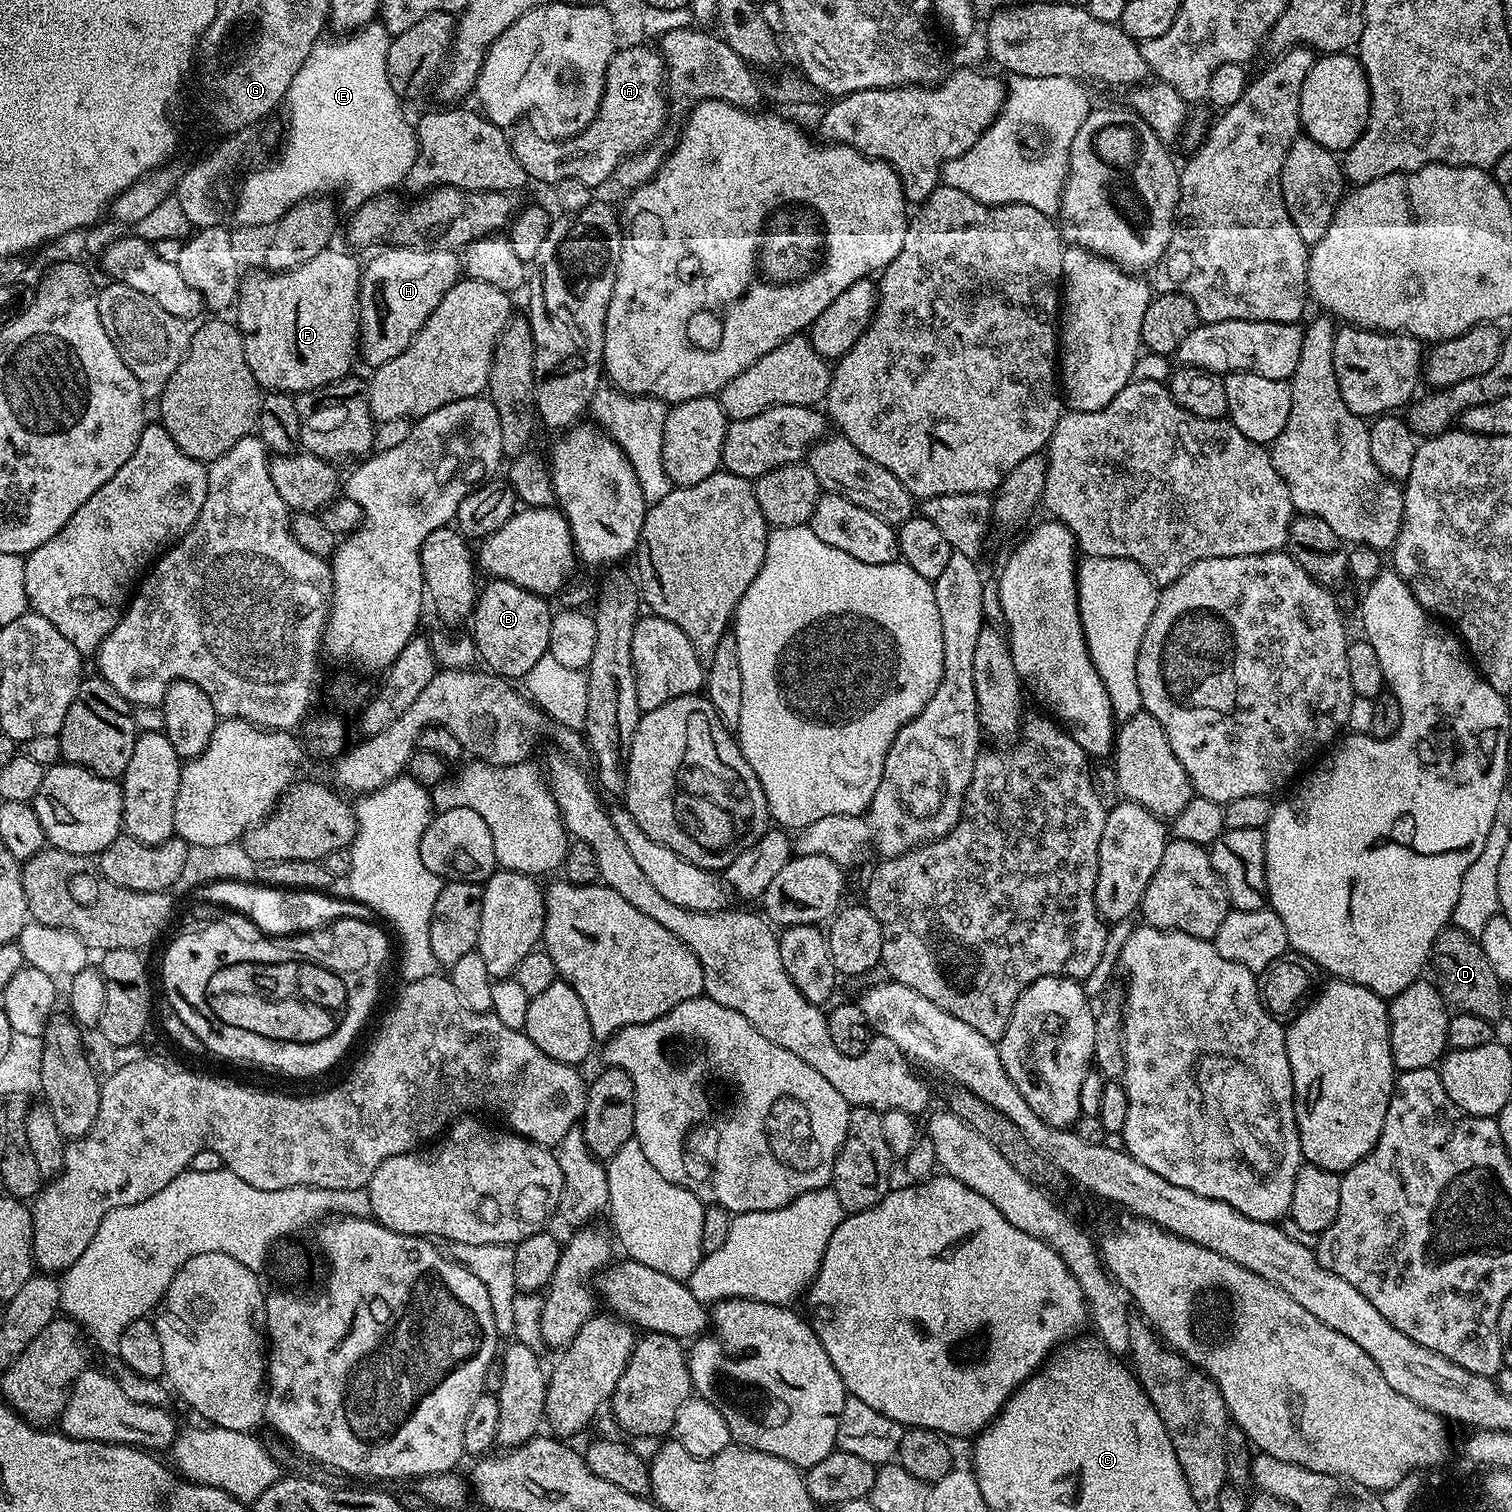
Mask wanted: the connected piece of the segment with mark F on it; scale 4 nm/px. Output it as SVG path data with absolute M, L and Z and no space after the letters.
M330 246L318 254L318 258L310 258L310 262L291 268L288 272L259 270L249 276L247 273L241 279L238 299L234 305L234 323L244 339L250 374L254 374L261 389L289 394L313 392L315 388L343 380L353 371L352 363L357 363L360 343L358 309L362 264L351 256L351 251L348 252L339 252L336 246Z

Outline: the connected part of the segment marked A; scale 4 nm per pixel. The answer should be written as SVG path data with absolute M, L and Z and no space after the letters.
M636 43L640 44L621 47L608 63L600 112L586 130L577 136L563 138L539 136L520 127L511 133L512 153L518 162L522 162L522 170L526 170L529 181L555 186L564 179L577 179L588 188L599 189L599 184L607 180L609 183L615 177L616 168L624 157L641 152L659 137L656 135L663 130L670 107L666 99L664 59L655 47L647 48L644 45L647 43Z

